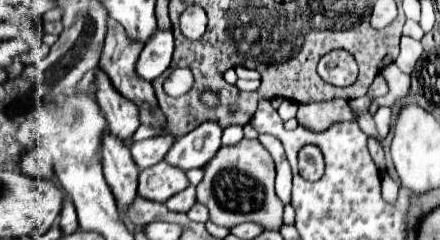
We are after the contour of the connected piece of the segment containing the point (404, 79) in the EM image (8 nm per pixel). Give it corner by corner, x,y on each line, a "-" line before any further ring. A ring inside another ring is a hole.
395,64
385,66
381,74
385,76
385,80
389,84
389,94
379,100
381,106
391,106
409,94
409,76
403,74

